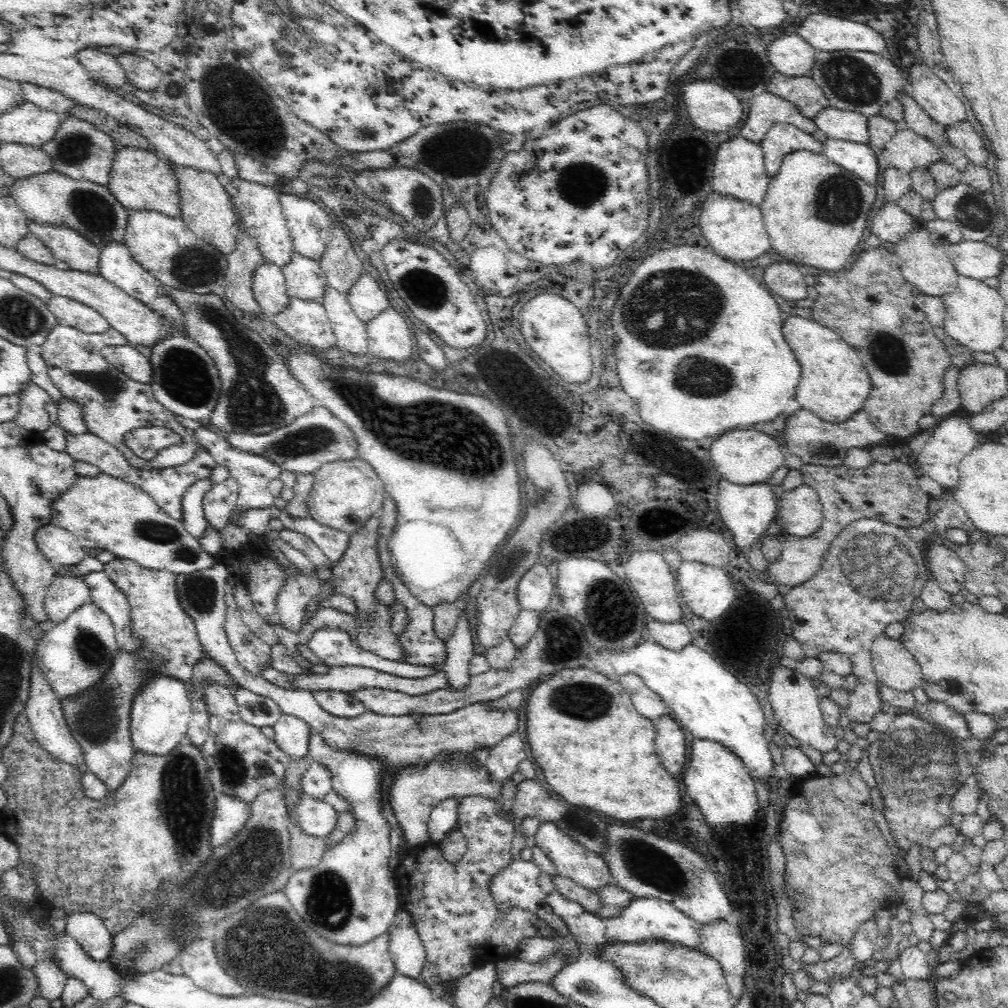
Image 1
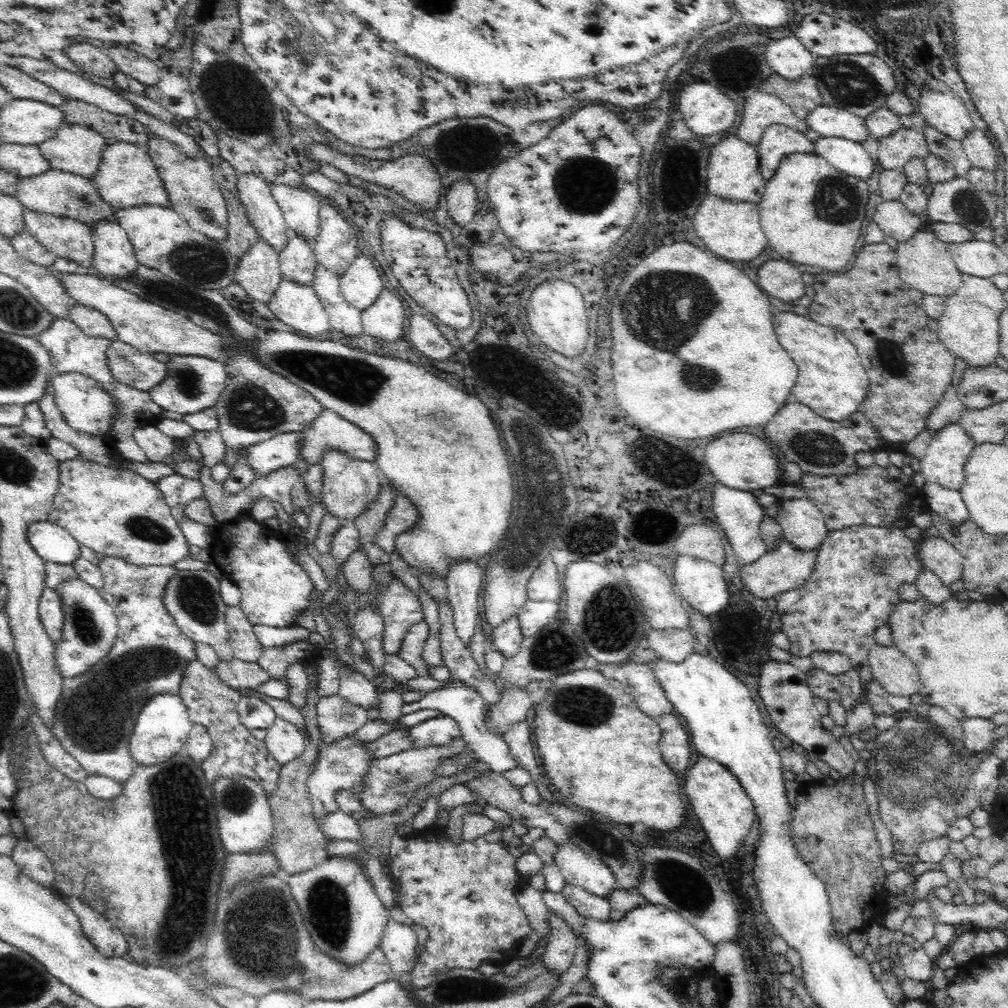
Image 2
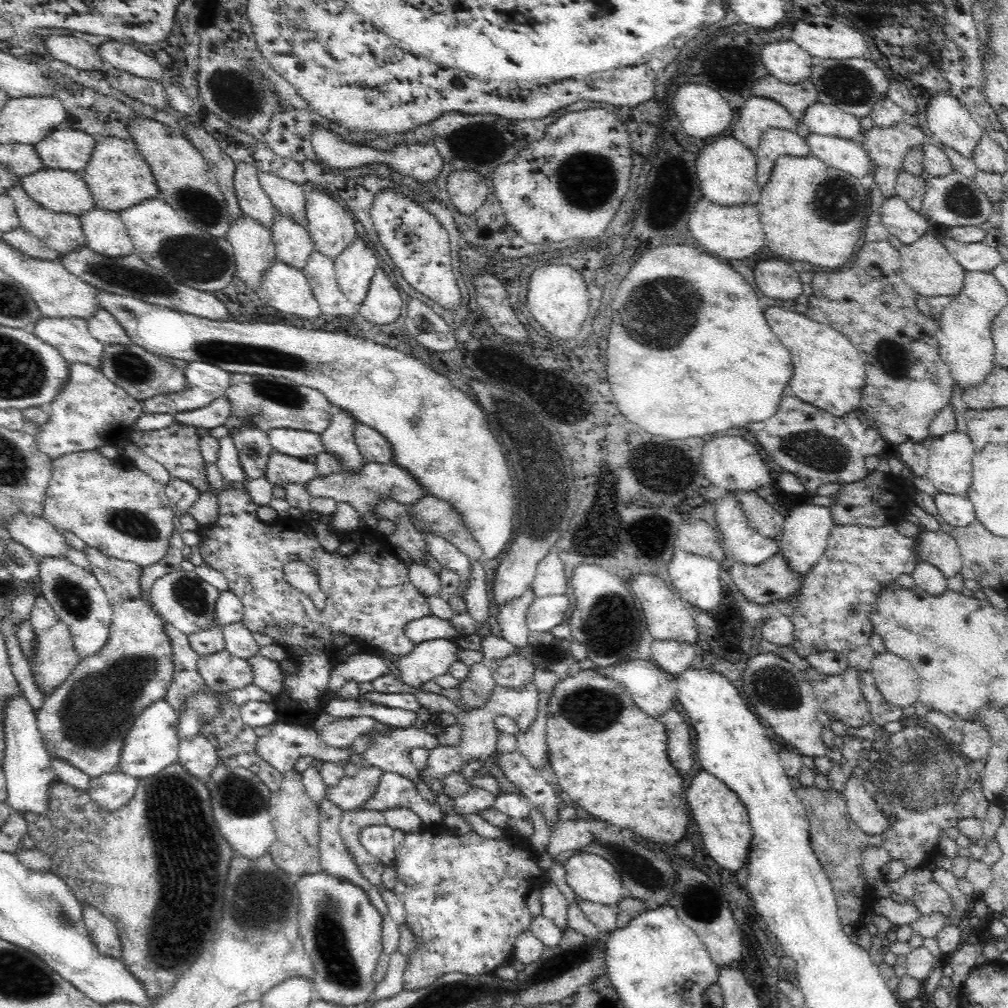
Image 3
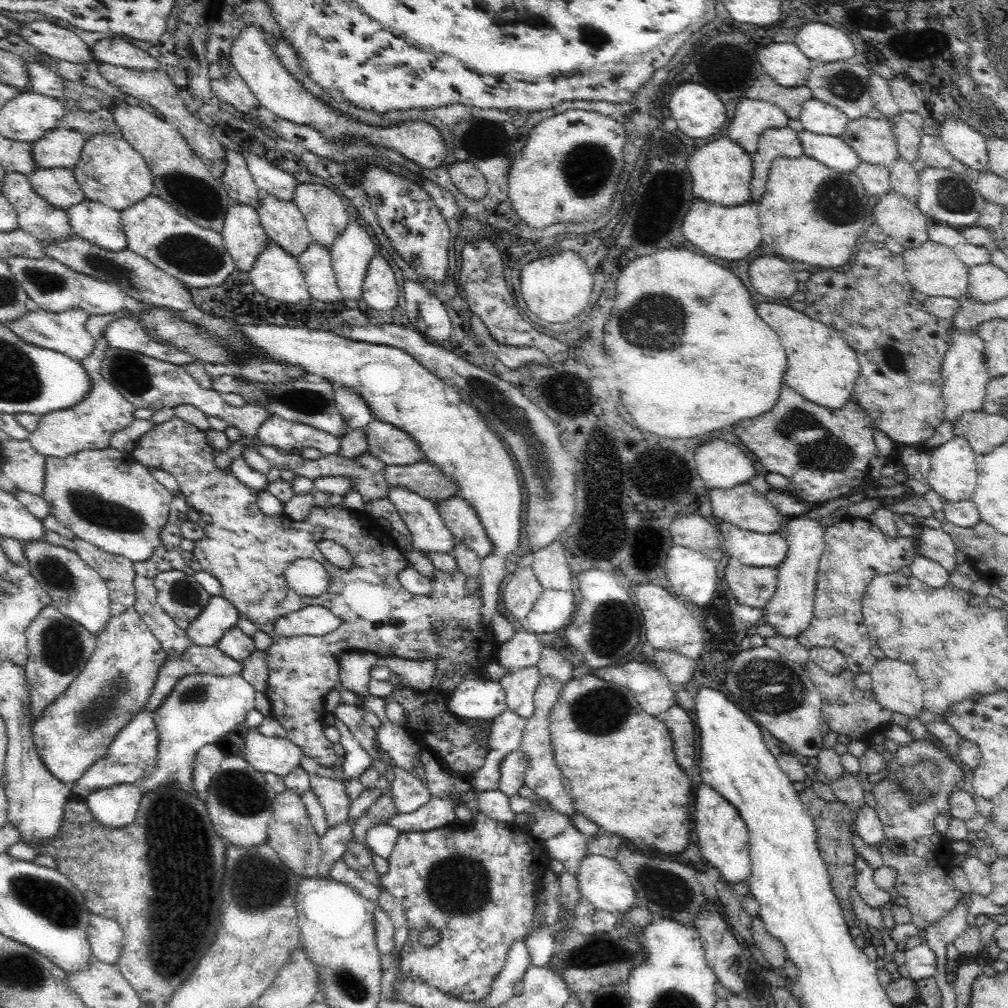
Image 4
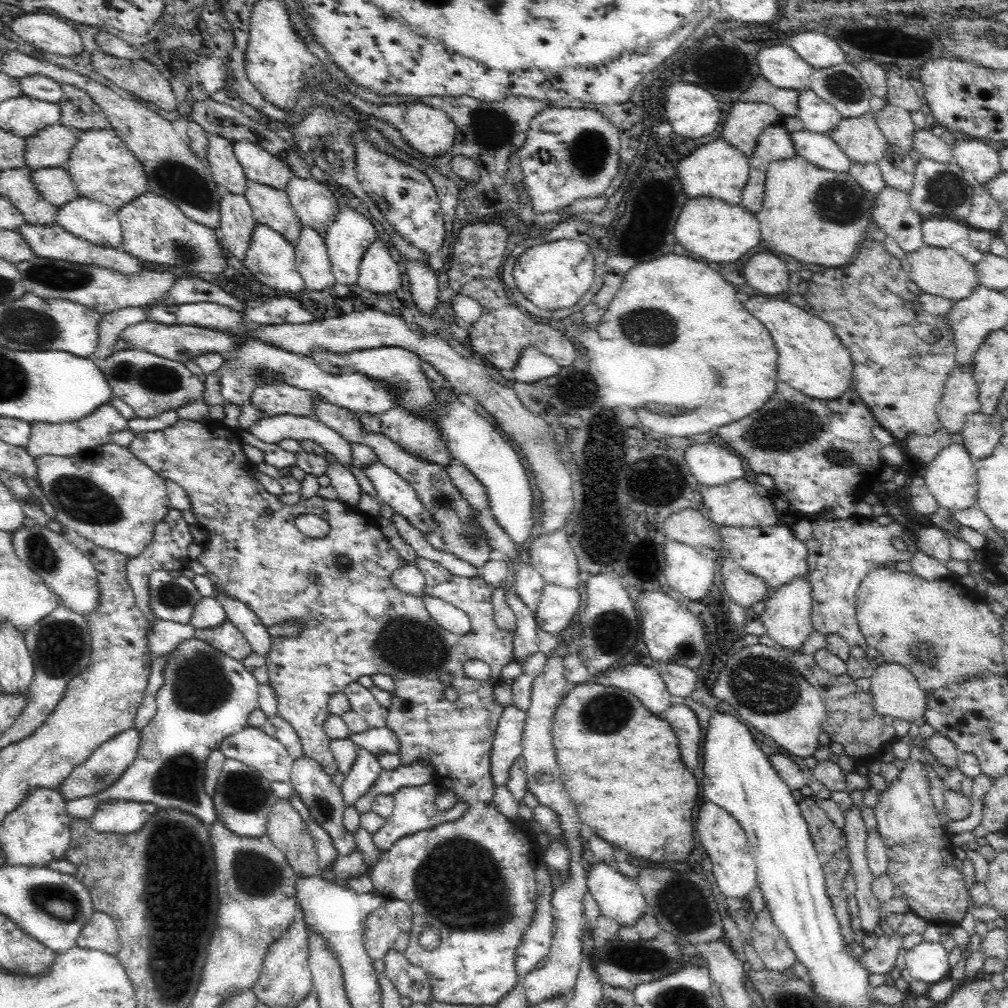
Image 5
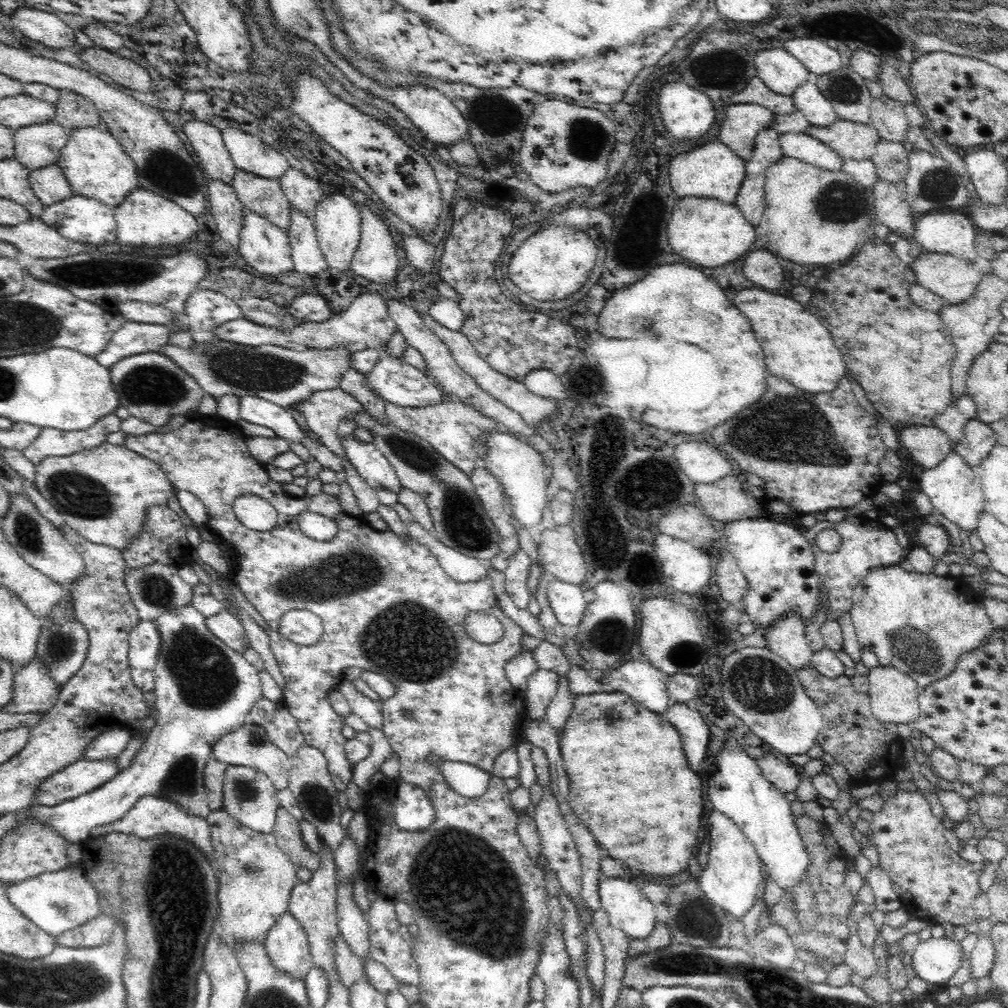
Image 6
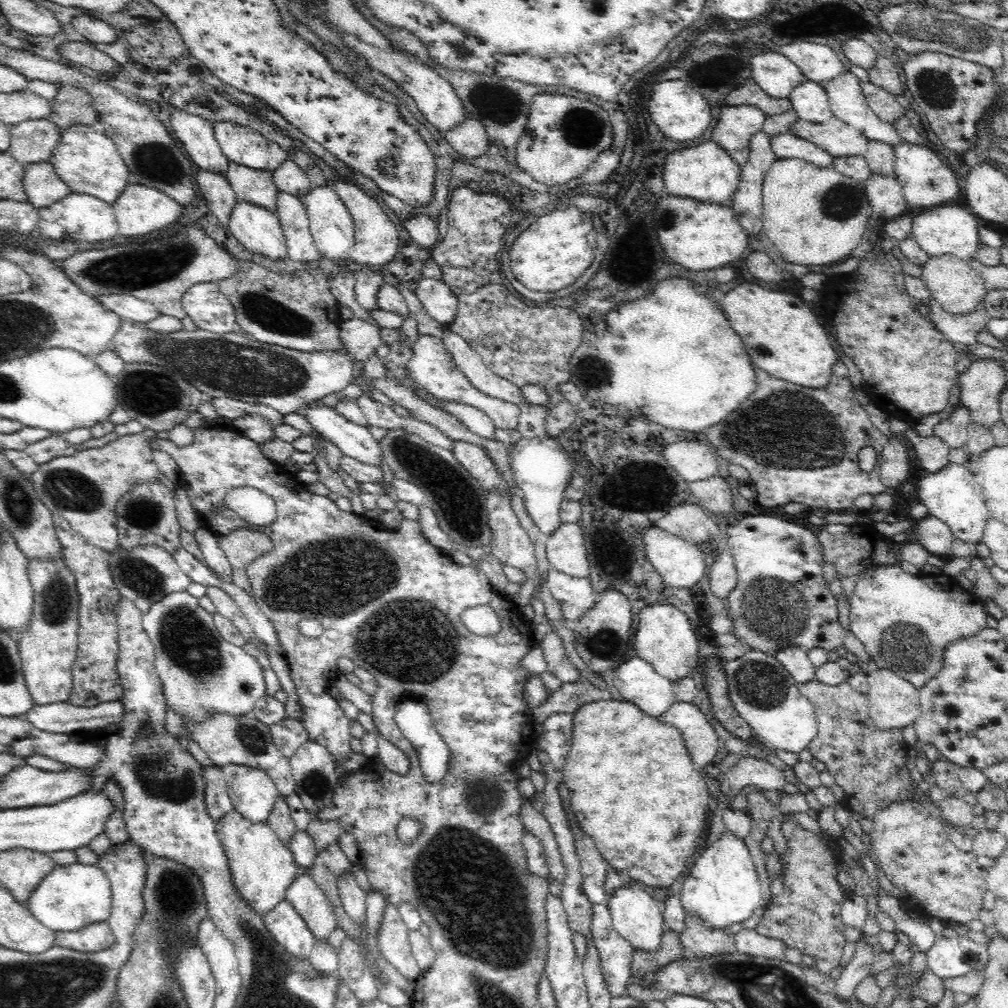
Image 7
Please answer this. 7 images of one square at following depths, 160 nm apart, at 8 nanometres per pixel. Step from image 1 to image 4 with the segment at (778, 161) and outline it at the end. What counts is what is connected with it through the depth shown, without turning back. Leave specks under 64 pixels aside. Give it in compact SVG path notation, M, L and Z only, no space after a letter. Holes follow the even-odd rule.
M790 126L763 130L763 133L759 136L757 151L751 154L751 159L754 160L751 180L752 186L750 186L752 200L756 200L756 202L758 202L758 200L762 198L764 190L766 190L766 178L769 176L769 172L775 158L798 158L799 156L804 155L804 149L797 133L798 132Z

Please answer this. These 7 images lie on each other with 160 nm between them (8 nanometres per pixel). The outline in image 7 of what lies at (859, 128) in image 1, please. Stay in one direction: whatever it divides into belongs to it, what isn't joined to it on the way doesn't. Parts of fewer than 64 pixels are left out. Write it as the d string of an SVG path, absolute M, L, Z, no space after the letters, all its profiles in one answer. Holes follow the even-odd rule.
M807 79L791 90L788 99L802 120L822 124L834 117L821 83Z

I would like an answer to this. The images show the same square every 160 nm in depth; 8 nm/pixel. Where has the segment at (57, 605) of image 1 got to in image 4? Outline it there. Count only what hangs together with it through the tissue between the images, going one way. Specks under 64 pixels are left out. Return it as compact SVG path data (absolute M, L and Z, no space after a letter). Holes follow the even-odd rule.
M52 605L44 606L26 626L25 637L29 652L25 676L30 686L32 719L35 720L70 687L79 672L84 669L88 658L94 652L97 637L92 637L84 627L66 618Z

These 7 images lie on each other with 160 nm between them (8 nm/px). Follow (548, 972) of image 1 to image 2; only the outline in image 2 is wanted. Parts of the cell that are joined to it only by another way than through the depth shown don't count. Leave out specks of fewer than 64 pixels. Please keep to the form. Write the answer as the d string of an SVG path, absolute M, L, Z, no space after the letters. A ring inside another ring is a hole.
M552 912L549 916L548 933L548 942L544 952L540 953L540 960L546 971L560 976L574 962L576 937L570 931L570 927L564 924L564 920Z

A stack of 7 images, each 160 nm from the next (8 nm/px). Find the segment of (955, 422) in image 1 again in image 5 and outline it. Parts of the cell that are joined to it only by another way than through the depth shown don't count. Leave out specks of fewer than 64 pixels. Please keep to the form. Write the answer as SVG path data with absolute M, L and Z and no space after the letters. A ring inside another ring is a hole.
M950 443L942 448L934 460L927 464L923 476L938 505L942 504L949 510L964 510L977 502L977 471L973 466L970 453L962 443Z

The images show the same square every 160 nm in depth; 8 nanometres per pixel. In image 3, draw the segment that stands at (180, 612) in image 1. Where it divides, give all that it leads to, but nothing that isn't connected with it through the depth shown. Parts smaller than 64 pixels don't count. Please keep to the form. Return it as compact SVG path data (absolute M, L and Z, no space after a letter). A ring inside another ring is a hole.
M86 547L85 555L113 610L109 637L99 653L80 660L68 679L46 696L42 710L37 713L37 728L47 753L56 758L64 758L66 762L95 779L100 775L119 771L124 742L134 721L150 704L166 699L168 688L174 682L176 667L173 663L171 639L165 631L166 622L153 608L148 594L143 593L143 568L130 561L109 557L90 547Z

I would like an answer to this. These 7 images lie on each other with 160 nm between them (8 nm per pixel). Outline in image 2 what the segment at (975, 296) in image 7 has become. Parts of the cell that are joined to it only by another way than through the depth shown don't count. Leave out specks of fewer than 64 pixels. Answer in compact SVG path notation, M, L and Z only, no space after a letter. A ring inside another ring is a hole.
M930 230L918 232L912 238L898 243L895 252L899 277L907 286L918 289L925 295L947 297L962 284L962 275L957 270L947 245L936 239Z

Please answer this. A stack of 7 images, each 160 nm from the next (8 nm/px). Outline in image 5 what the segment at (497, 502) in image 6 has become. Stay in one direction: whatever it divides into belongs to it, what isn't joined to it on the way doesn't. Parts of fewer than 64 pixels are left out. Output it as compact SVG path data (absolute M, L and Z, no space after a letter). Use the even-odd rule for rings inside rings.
M452 460L448 466L442 466L442 469L446 471L448 479L452 481L454 487L460 491L461 496L472 509L482 511L488 509L489 503L484 494L484 487L464 465Z

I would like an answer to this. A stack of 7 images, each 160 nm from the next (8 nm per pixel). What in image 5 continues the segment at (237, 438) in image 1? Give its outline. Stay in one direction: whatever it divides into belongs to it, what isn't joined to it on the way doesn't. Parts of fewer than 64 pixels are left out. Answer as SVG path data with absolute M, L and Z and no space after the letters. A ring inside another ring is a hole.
M400 407L383 412L379 419L382 437L394 442L406 453L441 467L452 461L432 421L424 421Z

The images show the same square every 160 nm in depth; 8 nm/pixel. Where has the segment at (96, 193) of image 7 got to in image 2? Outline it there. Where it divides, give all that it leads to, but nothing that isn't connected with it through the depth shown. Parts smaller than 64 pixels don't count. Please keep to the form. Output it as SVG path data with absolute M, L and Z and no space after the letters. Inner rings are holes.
M108 142L103 157L91 181L100 192L100 197L116 210L136 206L160 206L171 208L168 192L164 189L159 170L147 153L147 149L128 142Z

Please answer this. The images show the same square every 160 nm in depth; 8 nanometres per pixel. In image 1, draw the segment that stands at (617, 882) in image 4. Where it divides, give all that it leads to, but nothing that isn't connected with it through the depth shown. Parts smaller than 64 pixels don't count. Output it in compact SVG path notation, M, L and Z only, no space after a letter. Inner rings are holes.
M552 822L539 823L534 836L538 848L554 863L557 874L571 878L580 886L596 891L603 886L613 883L606 861L597 853L582 846L576 839L568 836L560 827Z

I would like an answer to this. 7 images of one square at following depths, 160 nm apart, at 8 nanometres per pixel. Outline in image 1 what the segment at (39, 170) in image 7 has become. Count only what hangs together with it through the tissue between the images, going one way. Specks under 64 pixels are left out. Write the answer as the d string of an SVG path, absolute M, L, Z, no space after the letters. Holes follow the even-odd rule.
M52 170L16 179L10 188L9 197L29 221L42 226L67 227L100 249L111 242L125 242L129 211L126 211L107 187L84 179L72 180Z

